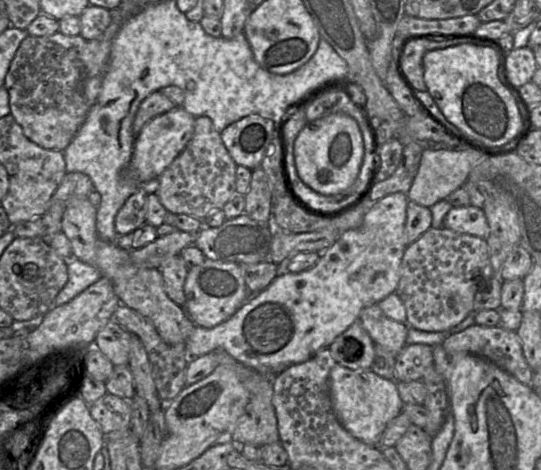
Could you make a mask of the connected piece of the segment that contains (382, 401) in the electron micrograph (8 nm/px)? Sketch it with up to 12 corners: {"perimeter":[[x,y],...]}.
{"perimeter":[[335,364],[332,408],[360,441],[378,446],[404,407],[397,381]]}

